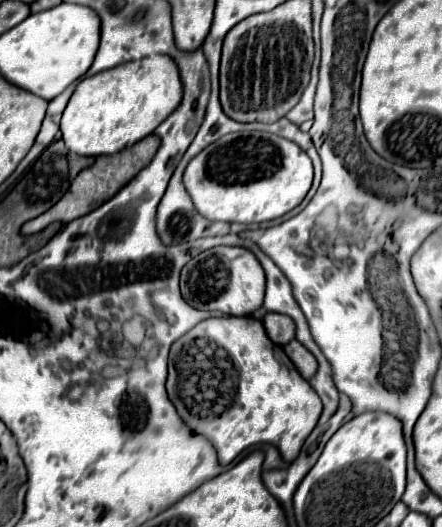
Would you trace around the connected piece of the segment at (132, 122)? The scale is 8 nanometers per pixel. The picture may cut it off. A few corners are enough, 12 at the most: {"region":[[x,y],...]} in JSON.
{"region":[[169,55],[99,71],[61,117],[77,155],[113,155],[179,107]]}

